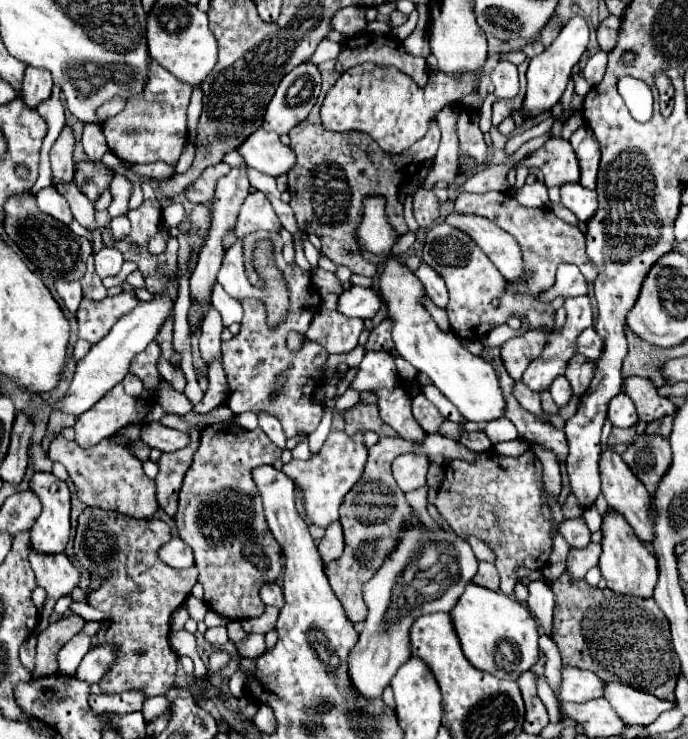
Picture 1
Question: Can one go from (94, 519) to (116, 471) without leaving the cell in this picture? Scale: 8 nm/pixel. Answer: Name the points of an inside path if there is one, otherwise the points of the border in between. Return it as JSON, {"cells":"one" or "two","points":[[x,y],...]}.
{"cells":"two","points":[[86,507],[98,508],[104,511],[114,511],[114,513],[124,514],[124,517],[138,519],[149,519],[154,517]]}

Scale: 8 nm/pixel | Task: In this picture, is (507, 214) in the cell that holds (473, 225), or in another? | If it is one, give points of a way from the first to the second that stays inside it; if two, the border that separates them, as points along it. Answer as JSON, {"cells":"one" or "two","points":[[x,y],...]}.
{"cells":"two","points":[[455,213],[488,218],[499,228],[513,236],[519,243],[528,278],[524,281],[508,283]]}

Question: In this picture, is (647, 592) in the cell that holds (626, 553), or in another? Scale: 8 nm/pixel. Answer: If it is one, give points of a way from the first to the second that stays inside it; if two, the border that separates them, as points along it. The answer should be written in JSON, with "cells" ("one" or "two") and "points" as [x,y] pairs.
{"cells":"one","points":[[637,573]]}

